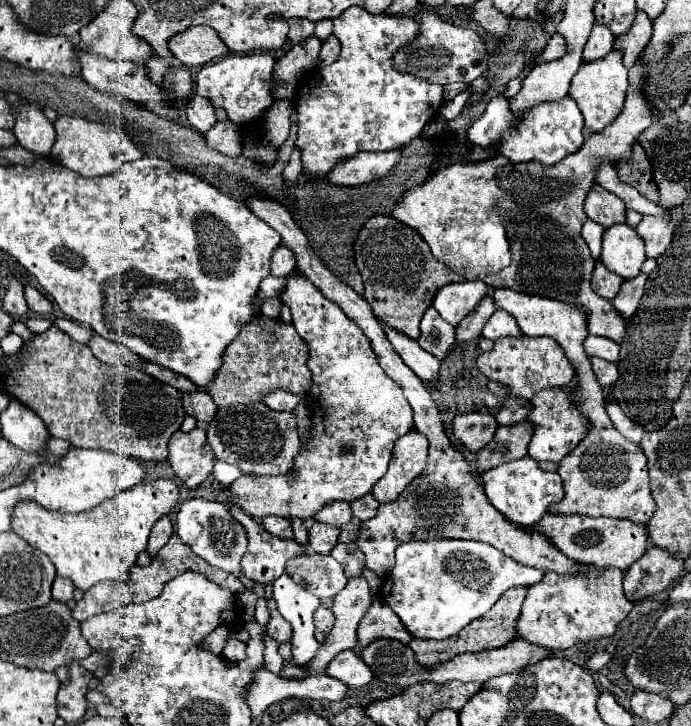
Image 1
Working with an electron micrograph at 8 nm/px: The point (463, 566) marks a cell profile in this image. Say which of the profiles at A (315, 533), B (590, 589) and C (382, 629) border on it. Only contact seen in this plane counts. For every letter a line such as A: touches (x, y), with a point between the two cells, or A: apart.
A: apart
B: touches (538, 582)
C: touches (398, 617)

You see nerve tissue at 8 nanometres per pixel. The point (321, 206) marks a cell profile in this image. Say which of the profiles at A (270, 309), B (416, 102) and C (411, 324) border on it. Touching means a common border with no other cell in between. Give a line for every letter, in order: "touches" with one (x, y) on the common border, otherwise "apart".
A: apart
B: touches (315, 181)
C: touches (353, 251)

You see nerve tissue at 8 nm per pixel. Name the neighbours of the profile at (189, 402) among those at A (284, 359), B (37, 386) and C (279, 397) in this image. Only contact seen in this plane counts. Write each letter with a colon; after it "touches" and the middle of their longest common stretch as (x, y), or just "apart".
A: touches (210, 398)
B: touches (182, 404)
C: apart

